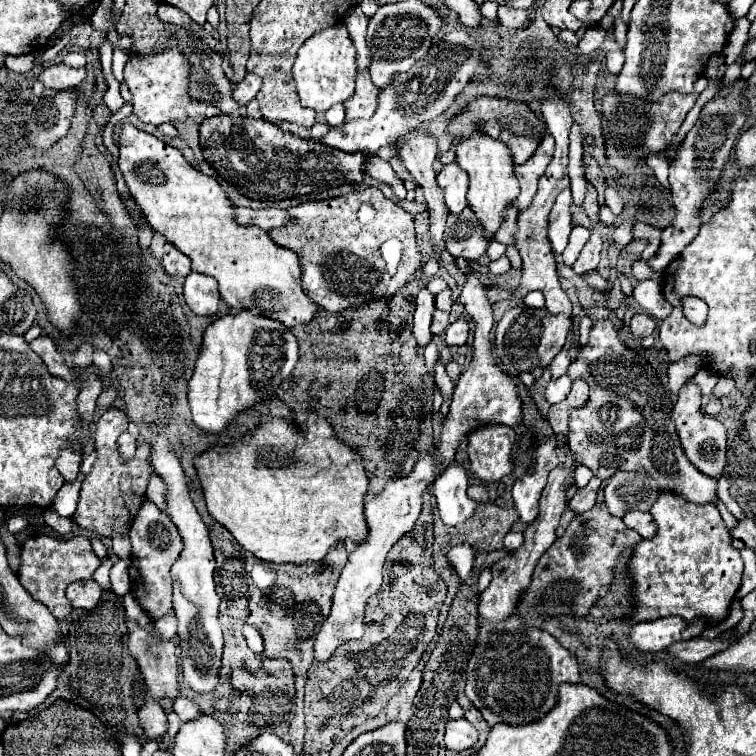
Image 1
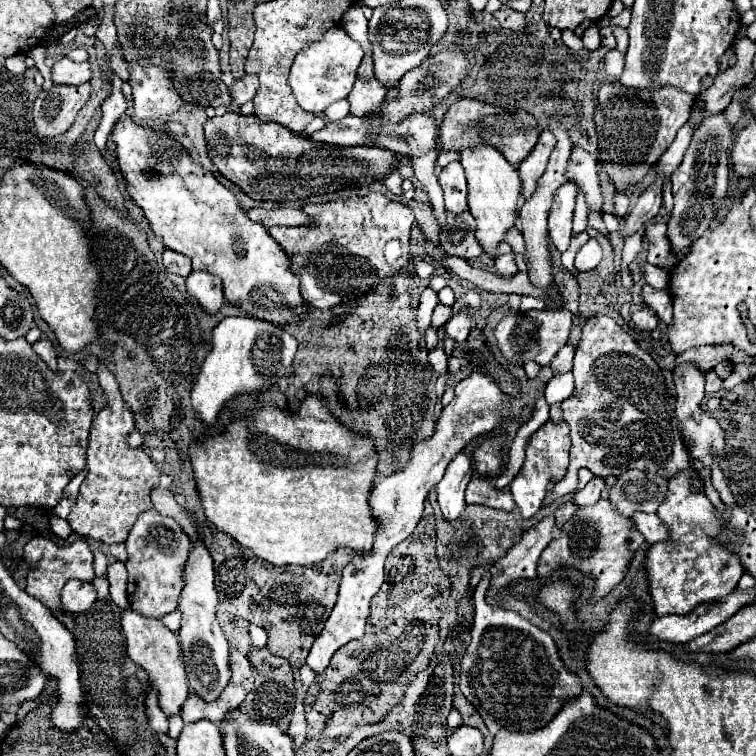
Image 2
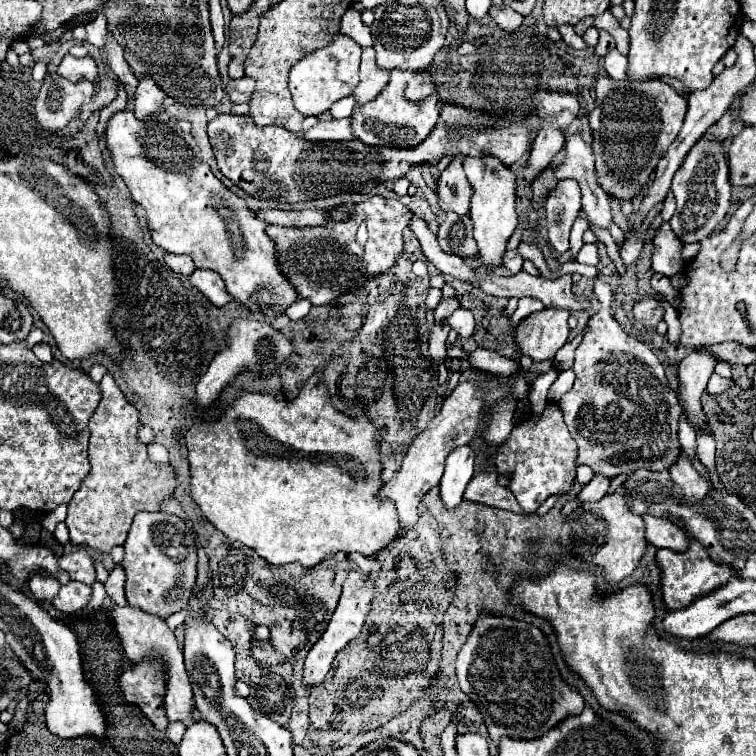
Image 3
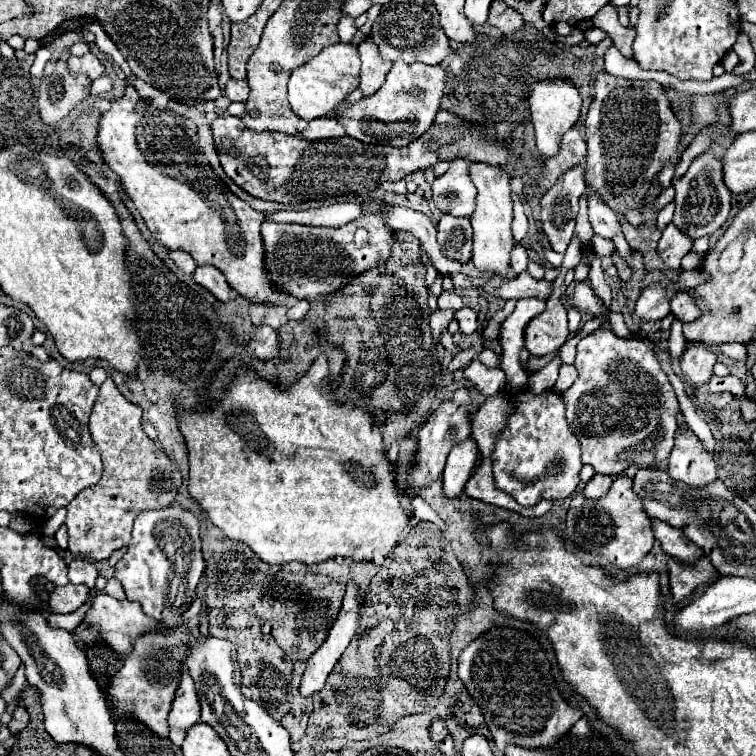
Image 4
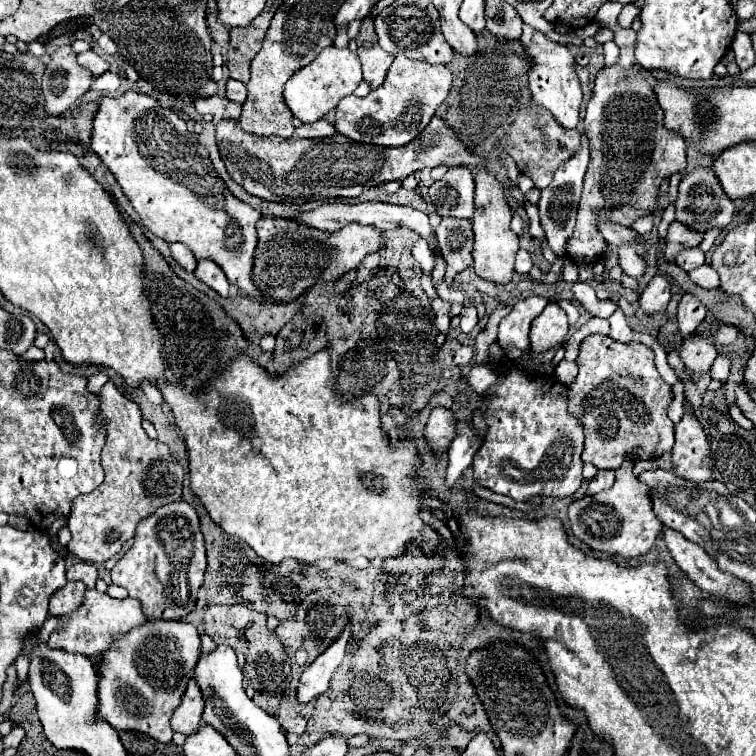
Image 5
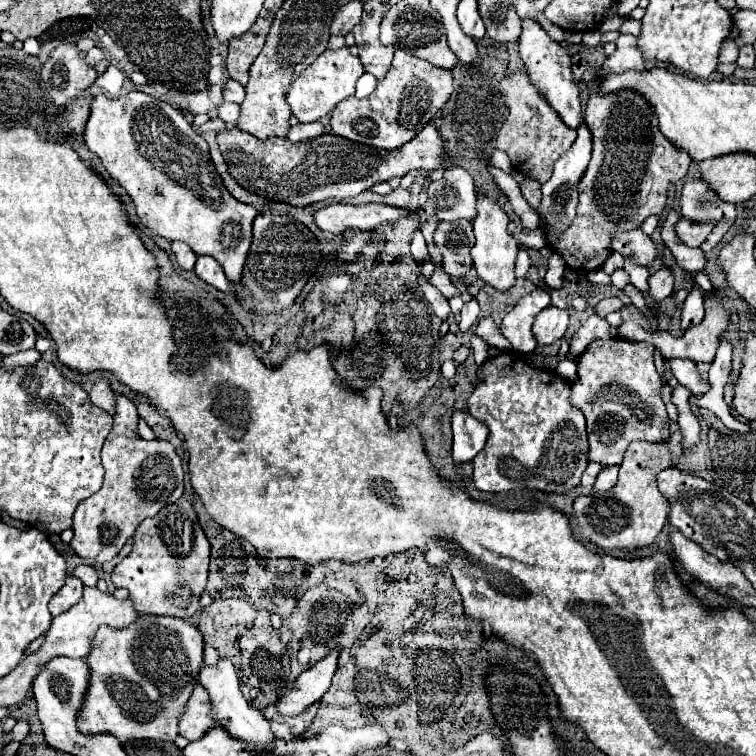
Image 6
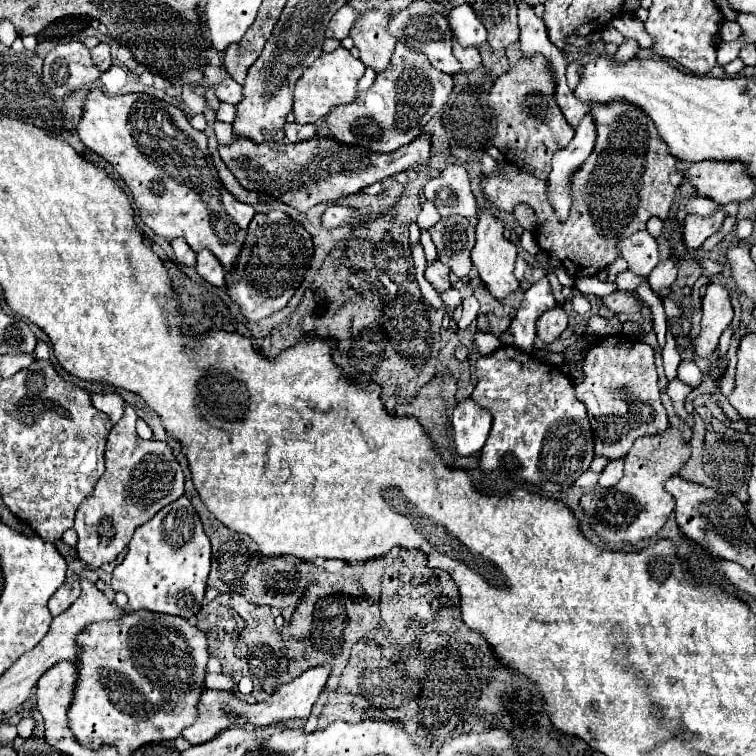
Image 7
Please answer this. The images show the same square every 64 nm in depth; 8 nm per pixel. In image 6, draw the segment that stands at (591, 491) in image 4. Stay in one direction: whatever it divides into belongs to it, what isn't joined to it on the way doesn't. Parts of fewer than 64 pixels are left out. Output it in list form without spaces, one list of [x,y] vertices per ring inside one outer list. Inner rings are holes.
[[[612,466],[612,468],[602,468],[598,478],[596,478],[596,484],[594,484],[594,490],[596,492],[604,492],[604,490],[610,490],[614,484],[616,484],[616,478],[618,478],[618,466]]]

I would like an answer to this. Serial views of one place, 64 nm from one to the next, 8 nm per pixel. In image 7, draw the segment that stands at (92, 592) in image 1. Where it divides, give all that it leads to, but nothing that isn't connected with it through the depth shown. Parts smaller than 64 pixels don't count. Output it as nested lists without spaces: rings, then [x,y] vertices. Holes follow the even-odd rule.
[[[68,574],[66,582],[58,588],[58,592],[54,592],[54,596],[48,600],[48,608],[52,616],[62,614],[64,610],[68,610],[80,596],[80,578],[78,574]]]

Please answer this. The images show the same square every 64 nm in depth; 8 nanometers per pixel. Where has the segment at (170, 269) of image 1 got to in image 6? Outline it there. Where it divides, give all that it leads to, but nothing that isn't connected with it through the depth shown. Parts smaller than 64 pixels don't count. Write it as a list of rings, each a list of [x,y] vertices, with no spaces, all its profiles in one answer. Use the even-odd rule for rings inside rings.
[[[172,242],[172,252],[176,256],[176,262],[182,270],[194,270],[196,264],[196,254],[188,248],[184,242]]]

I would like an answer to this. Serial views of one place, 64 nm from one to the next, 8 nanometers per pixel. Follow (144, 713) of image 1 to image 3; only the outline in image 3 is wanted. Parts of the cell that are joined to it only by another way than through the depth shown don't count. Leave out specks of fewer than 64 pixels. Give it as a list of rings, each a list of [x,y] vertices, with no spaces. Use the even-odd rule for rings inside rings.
[[[138,662],[120,676],[120,688],[128,702],[140,706],[156,730],[166,730],[168,718],[164,714],[164,668],[158,662]]]

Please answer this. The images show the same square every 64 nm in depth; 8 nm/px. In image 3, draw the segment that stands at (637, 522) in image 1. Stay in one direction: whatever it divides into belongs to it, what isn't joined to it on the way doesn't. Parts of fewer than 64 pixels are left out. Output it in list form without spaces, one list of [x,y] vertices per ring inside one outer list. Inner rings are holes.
[[[642,516],[646,540],[654,544],[656,548],[670,548],[674,552],[680,552],[682,548],[688,548],[688,540],[676,524],[672,524],[668,518],[656,518],[656,516]]]

